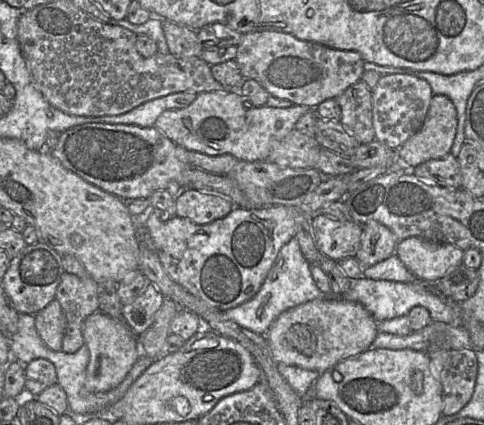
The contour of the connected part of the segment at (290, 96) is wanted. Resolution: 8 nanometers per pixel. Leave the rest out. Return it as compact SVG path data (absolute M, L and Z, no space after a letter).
M263 30L245 33L237 48L234 60L244 79L254 79L271 96L307 108L316 108L324 100L337 98L361 80L364 73L364 60L358 52L300 40L285 32Z

